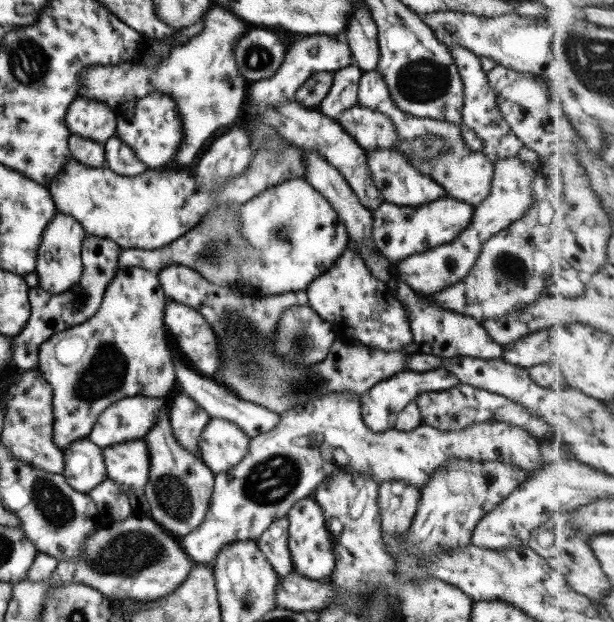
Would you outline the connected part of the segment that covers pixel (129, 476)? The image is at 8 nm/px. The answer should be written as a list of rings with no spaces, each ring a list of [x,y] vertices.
[[[134,439],[104,447],[107,477],[120,485],[132,507],[132,515],[150,517],[150,503],[144,486],[150,474],[150,449],[144,439]]]

